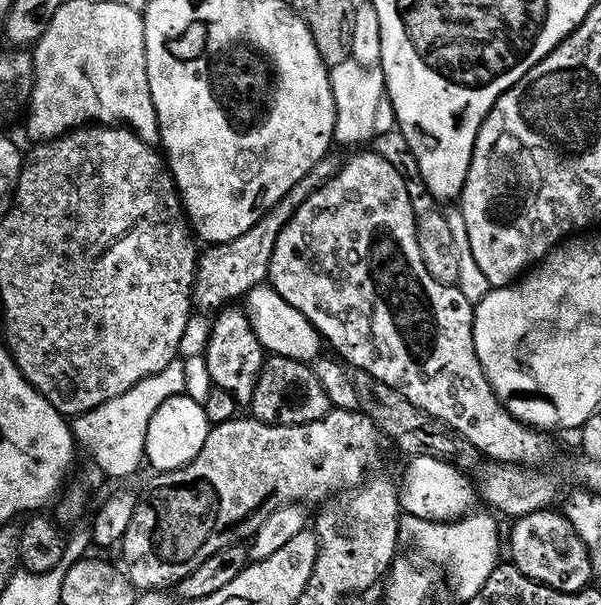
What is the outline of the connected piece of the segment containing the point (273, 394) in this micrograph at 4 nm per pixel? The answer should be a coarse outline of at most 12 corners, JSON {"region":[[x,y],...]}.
{"region":[[271,357],[249,404],[254,418],[300,427],[331,414],[314,366]]}

